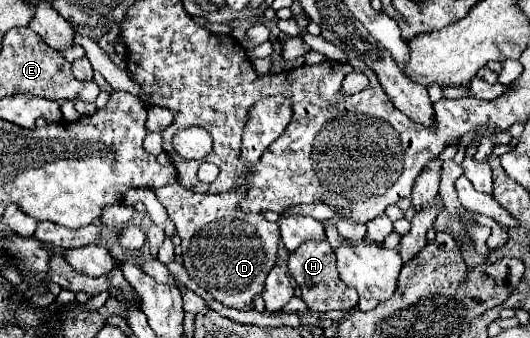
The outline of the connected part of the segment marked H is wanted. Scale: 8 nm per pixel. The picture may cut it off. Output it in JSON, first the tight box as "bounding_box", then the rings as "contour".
{"bounding_box":[288,239,358,311],"contour":[[[308,239],[288,257],[288,269],[302,289],[302,299],[312,311],[348,311],[358,305],[358,291],[340,281],[336,269],[336,255],[326,239]]]}

